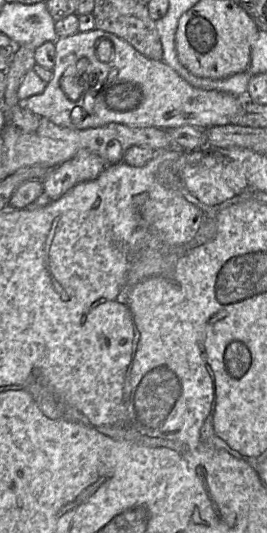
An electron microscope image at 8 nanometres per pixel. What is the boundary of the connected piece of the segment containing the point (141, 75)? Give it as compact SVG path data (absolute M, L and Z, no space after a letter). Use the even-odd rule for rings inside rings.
M97 28L81 32L80 30L67 37L58 37L55 43L55 65L52 71L51 80L46 83L45 90L41 94L33 95L22 102L23 106L38 115L47 118L52 123L65 128L84 130L120 123L131 127L158 127L165 129L175 128L184 125L191 125L207 129L219 125L231 124L233 119L241 112L246 99L230 93L217 90L204 90L193 87L183 79L174 69L163 60L153 60L138 52L127 41L119 38L113 33L99 30ZM102 39L108 39L113 44L113 58L107 62L101 61L96 55L96 44ZM81 58L87 58L89 65L83 74L82 96L71 101L60 87L60 79L64 71ZM90 74L97 76L94 86L90 86L88 77Z

